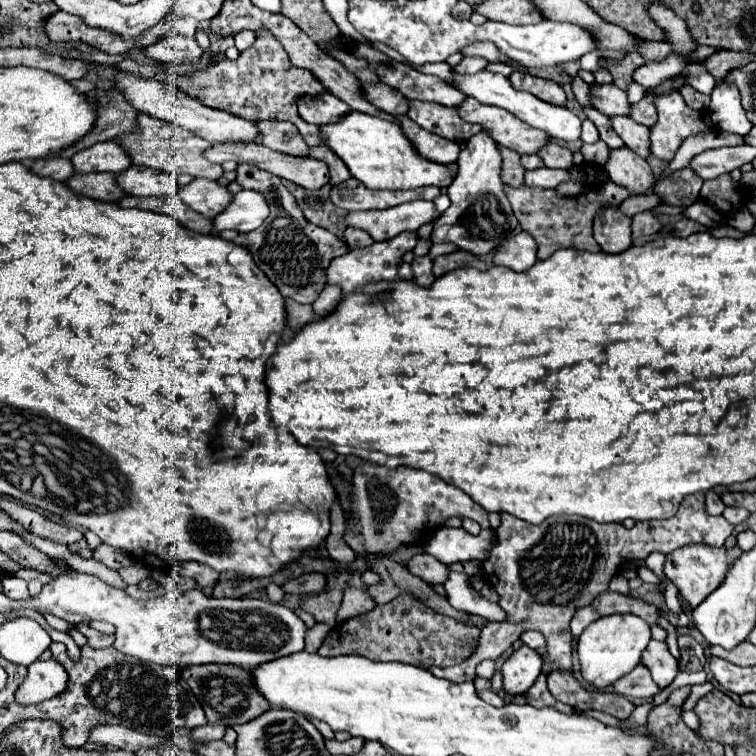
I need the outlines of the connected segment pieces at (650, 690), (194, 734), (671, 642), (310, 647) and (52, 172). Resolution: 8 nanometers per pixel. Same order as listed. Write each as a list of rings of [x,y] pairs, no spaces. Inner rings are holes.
[[[641,663],[633,671],[623,675],[621,679],[617,679],[611,687],[613,687],[615,693],[621,693],[625,697],[643,697],[643,699],[653,697],[653,695],[657,695],[661,691],[653,683],[653,679],[649,675],[649,669],[643,667]]]
[[[215,723],[215,725],[203,725],[203,727],[195,727],[195,729],[191,729],[191,739],[195,741],[195,743],[199,743],[199,739],[203,739],[203,741],[209,741],[209,739],[221,739],[223,737],[223,733],[225,733],[225,725],[223,723]]]
[[[661,618],[661,621],[658,623],[662,628],[667,631],[666,643],[671,651],[671,654],[677,659],[680,659],[680,651],[677,643],[678,634],[676,631],[676,627],[671,625],[665,618]]]
[[[321,623],[315,624],[313,629],[307,629],[304,650],[309,653],[316,653],[330,630],[330,627]]]
[[[63,157],[39,159],[31,165],[31,173],[39,177],[51,177],[55,181],[67,181],[73,175],[73,167],[71,167],[71,161]]]

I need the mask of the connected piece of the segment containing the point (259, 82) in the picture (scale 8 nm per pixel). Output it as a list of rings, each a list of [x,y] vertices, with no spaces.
[[[265,29],[257,31],[255,43],[245,49],[237,61],[221,61],[207,71],[199,71],[191,77],[171,75],[171,83],[179,89],[189,93],[191,97],[197,97],[203,105],[227,111],[231,115],[239,115],[243,119],[251,121],[263,121],[263,119],[279,119],[293,123],[299,133],[303,135],[307,145],[319,143],[319,127],[305,123],[295,107],[295,99],[299,95],[319,95],[325,91],[325,87],[307,71],[297,69],[289,63],[289,57],[285,49],[279,45],[279,41]]]

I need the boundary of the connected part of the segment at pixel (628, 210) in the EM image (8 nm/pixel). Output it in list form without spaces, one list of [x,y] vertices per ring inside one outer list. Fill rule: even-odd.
[[[649,193],[649,195],[635,195],[635,197],[629,197],[625,199],[621,205],[619,205],[619,211],[623,211],[627,217],[635,215],[635,213],[641,213],[641,211],[649,211],[653,207],[657,207],[661,201],[655,193]]]

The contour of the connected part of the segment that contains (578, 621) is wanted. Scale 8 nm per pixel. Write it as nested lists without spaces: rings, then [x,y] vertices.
[[[591,607],[579,609],[579,611],[573,615],[573,619],[571,619],[571,634],[573,638],[578,639],[581,631],[583,631],[589,623],[593,623],[595,619],[599,619],[599,615],[597,615]]]

